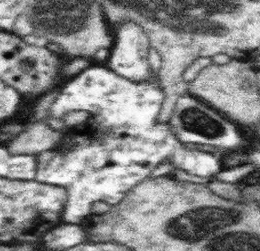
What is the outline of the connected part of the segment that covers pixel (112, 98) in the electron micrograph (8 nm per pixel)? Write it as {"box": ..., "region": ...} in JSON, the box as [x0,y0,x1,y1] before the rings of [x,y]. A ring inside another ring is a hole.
{"box":[34,48,224,224],"region":[[[156,48],[148,50],[148,68],[150,68],[150,78],[144,82],[132,82],[130,78],[124,78],[120,74],[114,74],[110,68],[106,68],[104,64],[92,64],[90,68],[86,68],[84,72],[80,72],[78,76],[70,78],[62,88],[58,98],[52,102],[48,116],[52,120],[64,120],[66,114],[70,112],[88,112],[90,118],[88,122],[84,122],[84,126],[80,128],[68,128],[68,132],[64,136],[72,138],[72,148],[70,150],[60,150],[58,146],[52,146],[52,150],[44,150],[42,154],[34,154],[36,156],[36,180],[46,184],[46,186],[62,186],[68,192],[68,202],[64,206],[62,212],[62,222],[66,224],[84,224],[86,218],[90,216],[92,204],[94,202],[106,202],[110,206],[120,204],[128,192],[138,186],[140,182],[144,182],[150,172],[164,160],[170,158],[176,168],[186,170],[192,176],[204,176],[210,178],[214,174],[218,174],[224,168],[224,162],[210,152],[204,150],[192,150],[190,146],[182,144],[176,134],[168,128],[166,122],[160,122],[160,106],[166,98],[166,92],[162,88],[160,82],[160,68],[162,68],[162,56],[158,54]]]}

